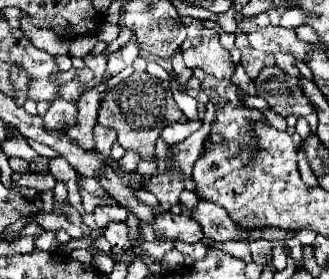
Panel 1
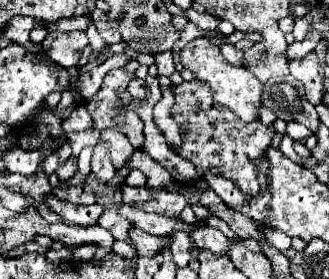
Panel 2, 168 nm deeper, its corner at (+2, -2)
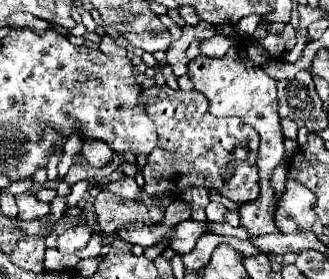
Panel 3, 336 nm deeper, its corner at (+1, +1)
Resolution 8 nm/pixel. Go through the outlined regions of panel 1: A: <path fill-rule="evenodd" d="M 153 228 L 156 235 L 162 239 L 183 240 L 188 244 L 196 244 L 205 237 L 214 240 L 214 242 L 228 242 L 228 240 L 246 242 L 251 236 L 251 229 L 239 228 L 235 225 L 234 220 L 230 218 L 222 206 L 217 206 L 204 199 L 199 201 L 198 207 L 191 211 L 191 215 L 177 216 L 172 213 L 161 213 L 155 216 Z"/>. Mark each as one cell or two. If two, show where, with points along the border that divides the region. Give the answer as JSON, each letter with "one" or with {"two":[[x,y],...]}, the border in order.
{"A":{"two":[[190,216],[201,226],[205,236]]}}

